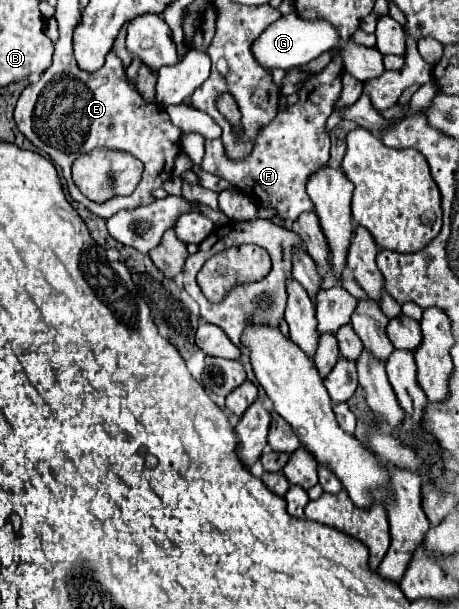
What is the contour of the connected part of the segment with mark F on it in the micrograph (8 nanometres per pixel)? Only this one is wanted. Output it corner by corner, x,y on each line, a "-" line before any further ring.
332,49
332,61
322,71
310,75
302,83
302,87
298,89
298,103
280,109
278,115
272,119
272,123
262,129
258,137
256,137
254,149
248,155
246,161
230,161
230,159
226,159
226,153
220,138
206,140
204,159
200,163
200,169
226,179
234,189
240,189
242,193
250,195
258,205
270,205
276,211
276,215
282,217
288,225
292,225
302,213
314,211
312,201
306,197
304,183
306,183
306,177
310,173
314,173
314,169
322,167
322,163
328,161
330,133
326,131
326,121
328,121
330,113
334,111
334,105
336,105
336,101
340,99
340,93
342,93
342,71
344,71
342,53
338,53
338,49

